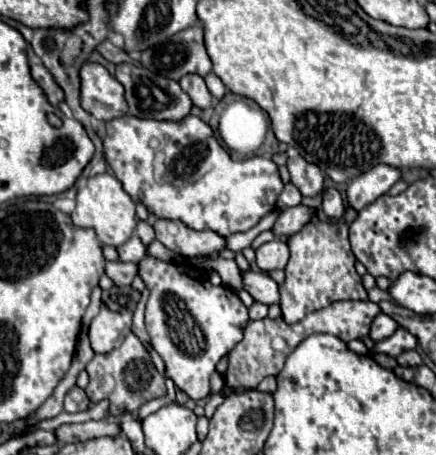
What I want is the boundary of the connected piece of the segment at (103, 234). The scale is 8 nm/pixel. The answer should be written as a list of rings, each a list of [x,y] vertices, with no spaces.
[[[110,173],[94,175],[94,177],[88,179],[88,183],[84,187],[78,189],[76,209],[72,213],[72,221],[78,227],[94,229],[100,243],[118,247],[118,245],[126,243],[130,239],[130,235],[134,233],[134,229],[136,229],[134,201],[132,201],[132,197],[128,197],[122,183],[114,175],[110,175]]]

